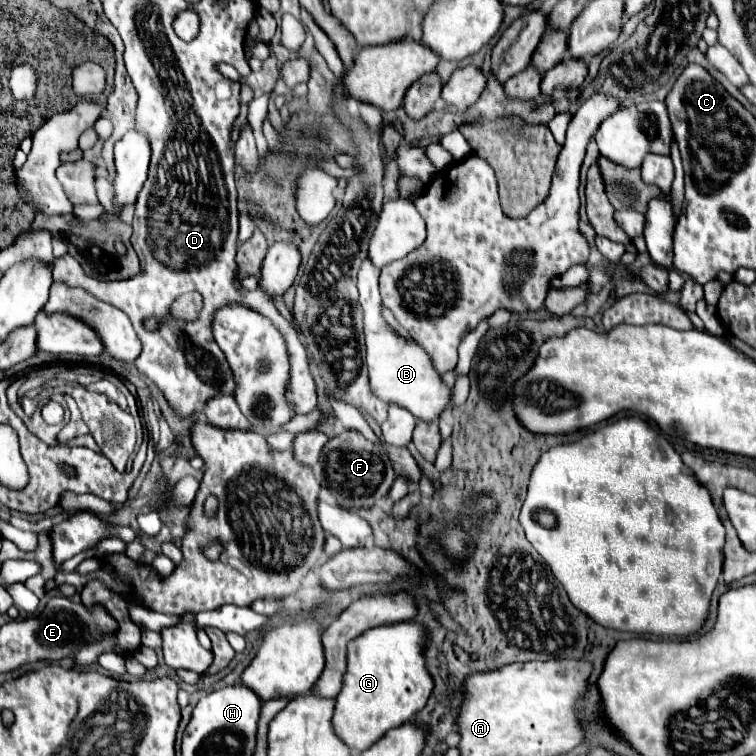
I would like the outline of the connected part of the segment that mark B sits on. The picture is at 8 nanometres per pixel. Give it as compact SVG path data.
M366 259L358 273L360 307L364 311L364 341L366 341L366 365L370 373L370 387L384 403L394 403L408 409L416 419L436 421L450 407L450 391L440 381L440 375L430 363L426 351L412 339L400 337L382 317L382 301L378 293L380 271Z

